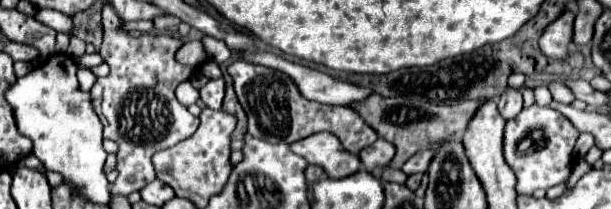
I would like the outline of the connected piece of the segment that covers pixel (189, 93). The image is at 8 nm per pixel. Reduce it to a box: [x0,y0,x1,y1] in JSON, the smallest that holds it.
[177,82,199,106]

